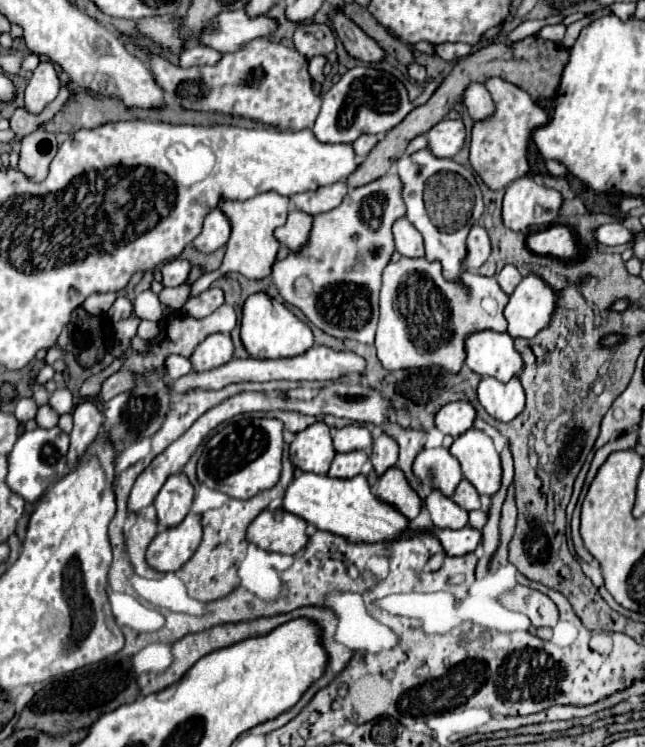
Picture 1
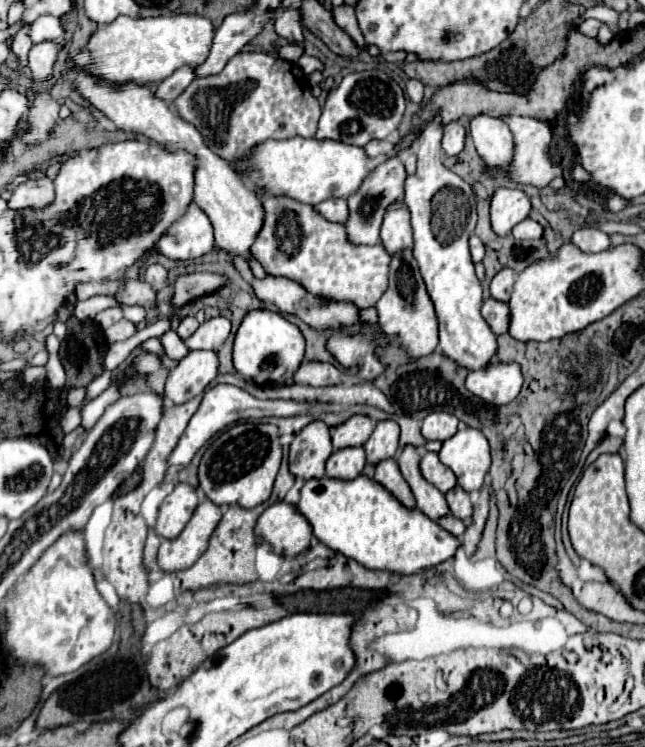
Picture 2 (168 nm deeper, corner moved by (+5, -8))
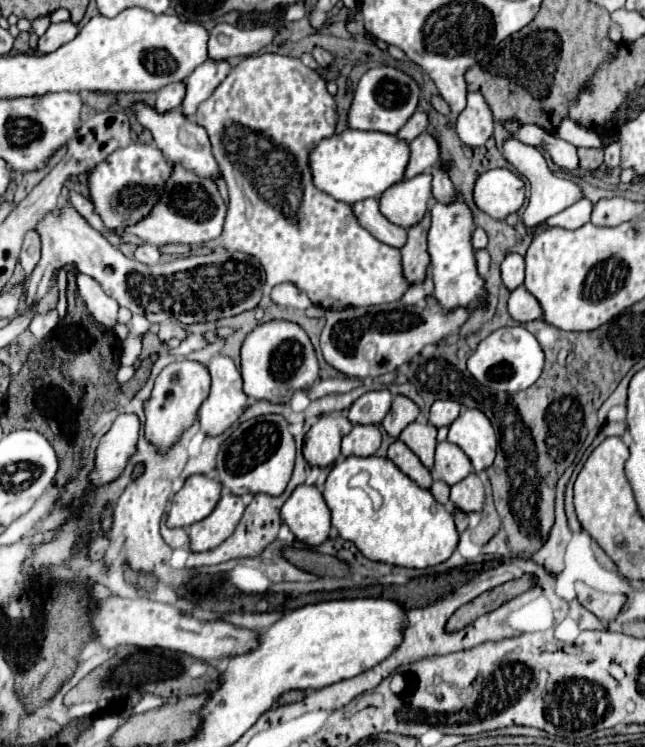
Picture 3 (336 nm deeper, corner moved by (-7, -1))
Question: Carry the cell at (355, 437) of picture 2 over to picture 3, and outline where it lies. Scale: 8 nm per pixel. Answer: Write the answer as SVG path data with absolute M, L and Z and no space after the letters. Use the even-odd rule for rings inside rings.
M388 389L380 391L368 391L360 399L356 399L348 411L348 419L356 423L372 423L378 425L386 413L390 411L392 403L392 393Z

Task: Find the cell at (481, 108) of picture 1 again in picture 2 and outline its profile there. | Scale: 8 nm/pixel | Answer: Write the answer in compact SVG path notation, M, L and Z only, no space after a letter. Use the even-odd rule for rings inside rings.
M478 114L470 118L470 136L488 166L506 166L512 158L512 132L494 116Z

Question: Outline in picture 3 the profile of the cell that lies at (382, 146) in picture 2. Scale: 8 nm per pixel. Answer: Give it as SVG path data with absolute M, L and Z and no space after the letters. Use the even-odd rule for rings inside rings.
M416 111L416 113L408 119L408 123L398 131L398 137L410 143L410 141L414 141L422 131L426 131L426 127L428 127L428 115L426 115L424 111Z

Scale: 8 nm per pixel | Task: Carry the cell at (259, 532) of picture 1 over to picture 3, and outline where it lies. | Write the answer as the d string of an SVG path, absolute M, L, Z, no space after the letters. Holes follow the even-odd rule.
M298 485L282 507L282 521L304 545L318 547L330 533L330 509L314 485Z

